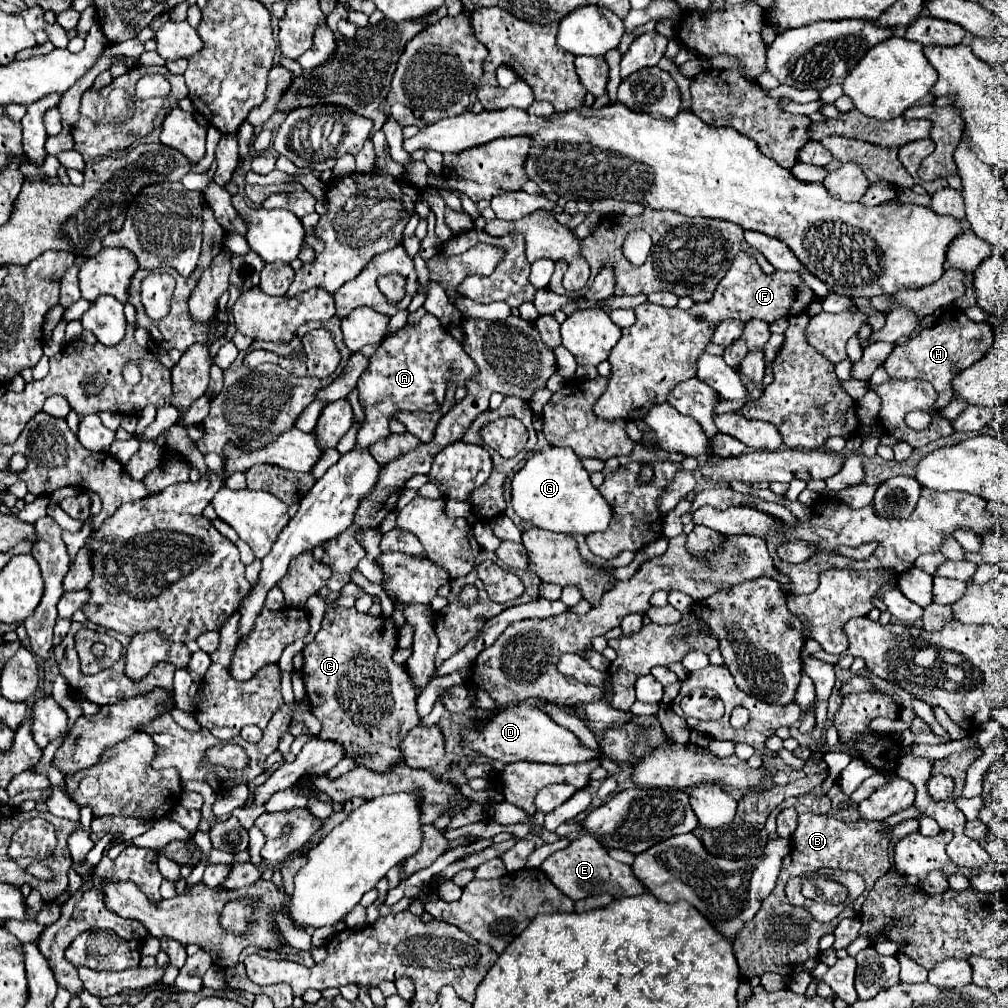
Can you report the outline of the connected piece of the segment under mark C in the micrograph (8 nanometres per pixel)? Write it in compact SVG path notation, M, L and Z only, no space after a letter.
M332 608L324 614L322 628L316 638L302 650L306 694L312 714L322 722L322 730L316 738L340 744L346 758L352 758L356 766L364 766L376 774L388 774L404 762L400 750L402 738L420 724L420 716L416 712L416 688L408 678L406 668L392 662L396 646L398 630L392 618L372 618L370 614L360 614L356 608Z

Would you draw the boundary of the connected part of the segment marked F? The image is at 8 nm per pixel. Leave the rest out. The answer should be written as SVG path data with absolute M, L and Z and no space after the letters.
M742 252L734 258L728 274L720 280L714 296L708 302L694 304L690 310L678 306L664 308L644 302L634 308L636 322L630 328L622 328L620 342L610 352L612 374L606 392L594 404L594 416L600 420L640 420L656 404L666 402L668 392L686 378L692 378L698 368L698 358L712 342L712 334L722 320L766 320L768 324L780 318L792 318L802 314L816 298L808 288L800 272L764 274L758 262Z

